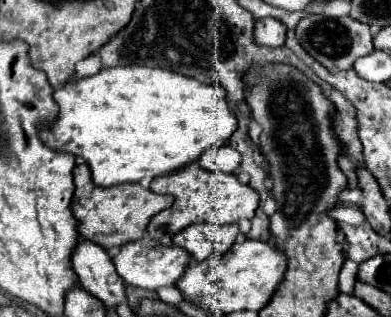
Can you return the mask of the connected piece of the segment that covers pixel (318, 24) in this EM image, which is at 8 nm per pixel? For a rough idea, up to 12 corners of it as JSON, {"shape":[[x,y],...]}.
{"shape":[[305,16],[295,38],[331,74],[373,52],[369,26]]}

